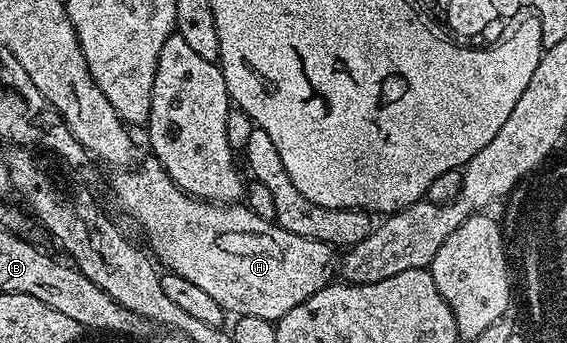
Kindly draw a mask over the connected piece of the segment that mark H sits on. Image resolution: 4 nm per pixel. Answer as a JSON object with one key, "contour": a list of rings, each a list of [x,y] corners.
{"contour":[[[147,160],[142,167],[140,166],[141,165],[137,168],[129,169],[127,172],[115,173],[118,174],[114,178],[115,196],[118,197],[123,208],[142,225],[142,230],[146,233],[147,240],[150,241],[151,247],[149,246],[149,249],[152,251],[153,257],[157,259],[163,267],[166,265],[165,269],[169,271],[169,273],[184,276],[184,280],[192,280],[192,284],[197,284],[203,292],[208,292],[208,296],[212,296],[212,300],[216,300],[216,304],[220,304],[220,308],[226,311],[227,315],[260,316],[260,320],[277,323],[279,318],[282,318],[288,312],[292,312],[292,308],[296,308],[296,304],[304,304],[304,300],[308,300],[308,296],[312,296],[316,292],[320,292],[320,288],[330,285],[332,279],[335,277],[336,250],[330,243],[321,242],[320,240],[308,240],[304,236],[296,236],[292,232],[282,229],[281,226],[274,222],[269,222],[260,216],[256,216],[256,212],[252,212],[250,207],[245,204],[219,204],[217,202],[206,202],[203,198],[191,198],[189,194],[185,194],[183,190],[171,180],[168,176],[168,172],[159,162]]]}

